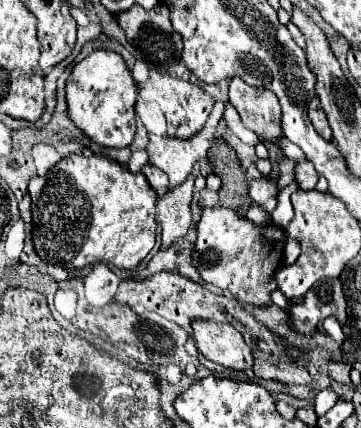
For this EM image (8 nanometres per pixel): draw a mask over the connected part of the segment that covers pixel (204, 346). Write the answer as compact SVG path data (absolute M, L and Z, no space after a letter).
M194 320L192 330L200 354L214 364L230 370L246 370L254 364L250 346L246 346L242 334L234 326L212 320Z

